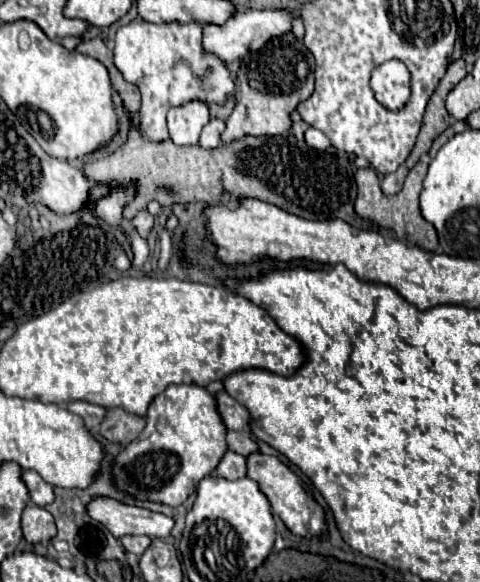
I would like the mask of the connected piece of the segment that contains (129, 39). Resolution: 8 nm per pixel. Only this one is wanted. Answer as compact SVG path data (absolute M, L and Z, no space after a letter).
M135 18L117 30L113 52L117 70L127 82L141 90L143 102L139 110L139 122L149 140L159 142L169 138L165 122L169 108L185 104L193 98L205 100L207 104L223 104L233 92L227 66L221 64L221 60L213 60L213 56L205 56L205 52L201 52L201 24L197 22L151 24Z

